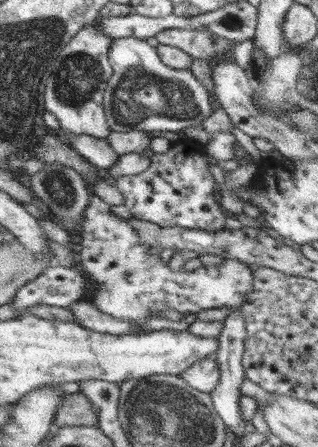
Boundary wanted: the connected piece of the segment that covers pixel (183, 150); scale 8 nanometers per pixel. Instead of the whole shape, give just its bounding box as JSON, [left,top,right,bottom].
[116,137,226,231]

